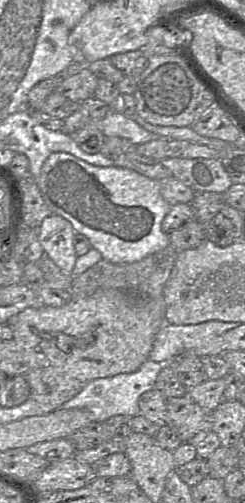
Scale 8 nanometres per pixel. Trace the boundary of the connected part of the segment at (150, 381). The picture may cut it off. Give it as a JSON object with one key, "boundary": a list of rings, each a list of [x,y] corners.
{"boundary":[[[148,359],[135,372],[95,379],[88,383],[76,396],[65,402],[61,408],[88,410],[93,415],[93,422],[99,423],[104,423],[109,418],[117,415],[127,417],[139,415],[139,398],[143,393],[155,388],[156,379],[162,367],[163,364]]]}

